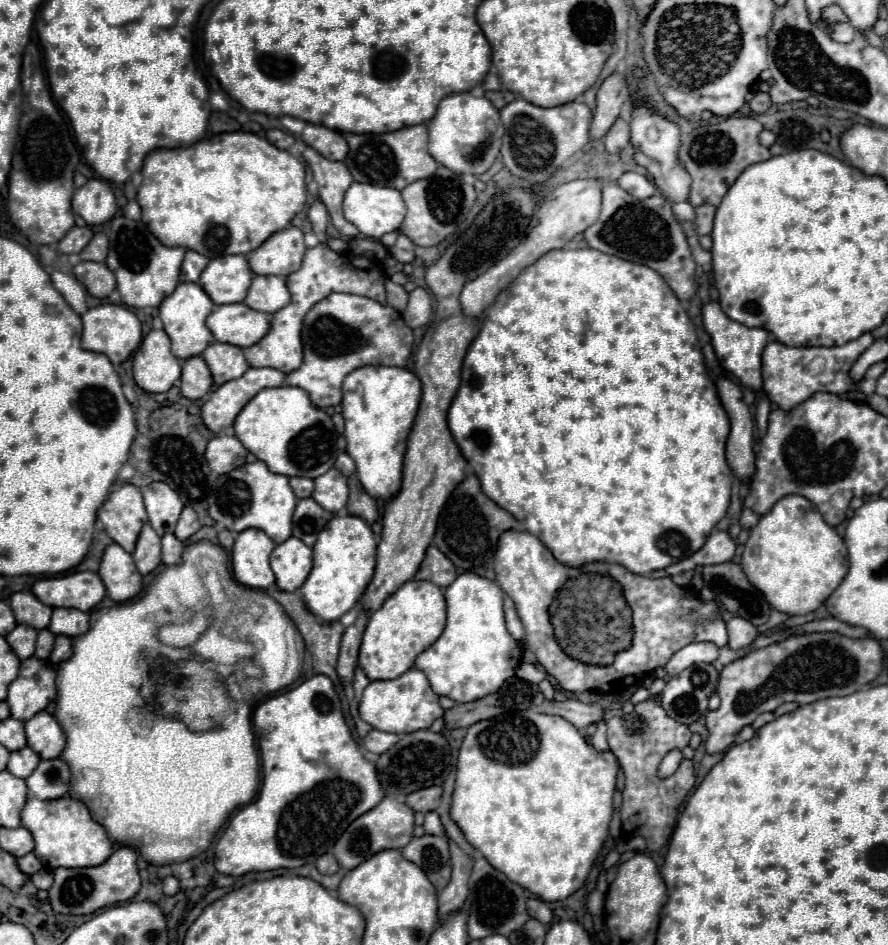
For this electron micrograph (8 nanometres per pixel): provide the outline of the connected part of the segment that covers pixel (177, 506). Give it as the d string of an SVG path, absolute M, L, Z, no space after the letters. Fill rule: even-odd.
M152 482L144 490L144 504L146 504L150 524L158 536L174 532L178 516L184 508L176 490L172 490L164 482Z

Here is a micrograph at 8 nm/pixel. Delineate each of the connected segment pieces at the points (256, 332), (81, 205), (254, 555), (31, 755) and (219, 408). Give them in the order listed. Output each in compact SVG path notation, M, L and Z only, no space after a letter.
M240 302L216 306L208 316L208 328L218 342L246 348L268 334L270 322L264 312L256 312Z
M92 178L82 188L76 190L72 198L72 210L78 216L82 216L86 224L100 226L114 218L118 206L108 182L100 178Z
M256 528L240 532L232 548L232 570L240 584L266 590L276 578L270 568L274 542Z
M22 748L22 750L16 750L10 754L10 760L8 760L8 772L18 776L18 778L28 778L36 764L40 762L40 756L36 756L36 752L32 752L32 748Z
M248 368L244 376L218 386L202 406L202 420L206 428L218 434L222 428L232 426L238 412L260 390L282 384L282 372L274 368Z

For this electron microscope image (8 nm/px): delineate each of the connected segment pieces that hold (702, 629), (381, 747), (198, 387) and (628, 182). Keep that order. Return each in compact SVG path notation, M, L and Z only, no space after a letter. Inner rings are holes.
M710 620L710 622L704 622L696 628L696 640L702 642L714 642L718 648L726 646L728 644L728 634L726 634L726 624L724 620Z
M370 730L364 738L366 750L374 752L374 754L384 754L388 748L392 748L392 744L396 744L398 736L390 734L390 732L382 732L382 730Z
M192 356L184 362L180 392L190 400L204 398L212 388L212 374L200 356Z
M624 172L616 184L620 184L620 188L624 188L628 194L636 198L650 198L656 194L656 186L638 172Z

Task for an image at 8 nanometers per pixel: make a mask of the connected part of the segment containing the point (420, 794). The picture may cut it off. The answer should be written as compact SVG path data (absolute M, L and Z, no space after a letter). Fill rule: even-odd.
M430 786L430 788L422 788L418 792L412 792L406 796L406 804L416 810L416 812L432 812L438 808L440 804L440 796L442 796L442 788L440 786Z

